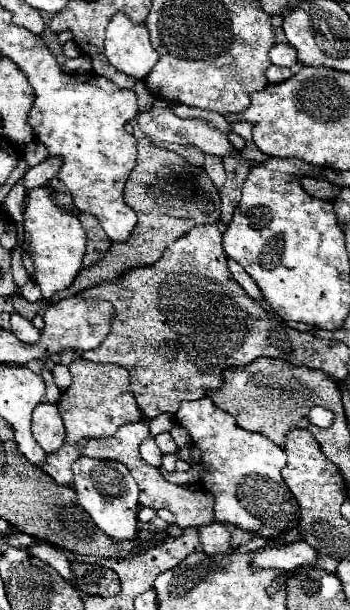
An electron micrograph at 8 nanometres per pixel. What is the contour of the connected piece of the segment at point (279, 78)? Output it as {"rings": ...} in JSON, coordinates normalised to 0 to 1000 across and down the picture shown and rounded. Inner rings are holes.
{"rings":[[[849,103],[849,110],[837,110],[837,113],[809,113],[809,110],[791,110],[791,107],[774,107],[769,113],[763,113],[763,130],[769,130],[769,136],[809,136],[809,133],[820,133],[826,126],[837,126],[849,116],[860,113],[860,107]]]}

